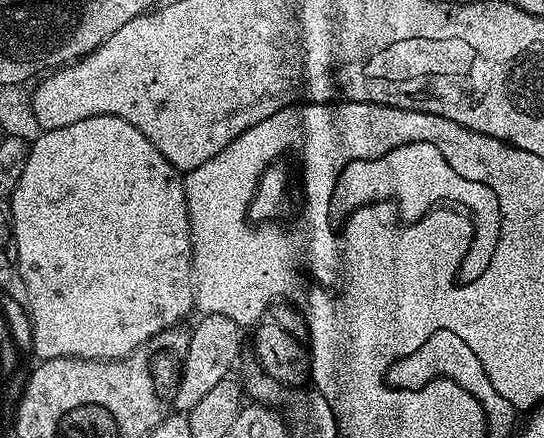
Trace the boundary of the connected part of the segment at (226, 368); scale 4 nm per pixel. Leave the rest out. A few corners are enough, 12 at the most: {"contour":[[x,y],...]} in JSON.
{"contour":[[222,313],[191,328],[175,410],[187,413],[240,359]]}

